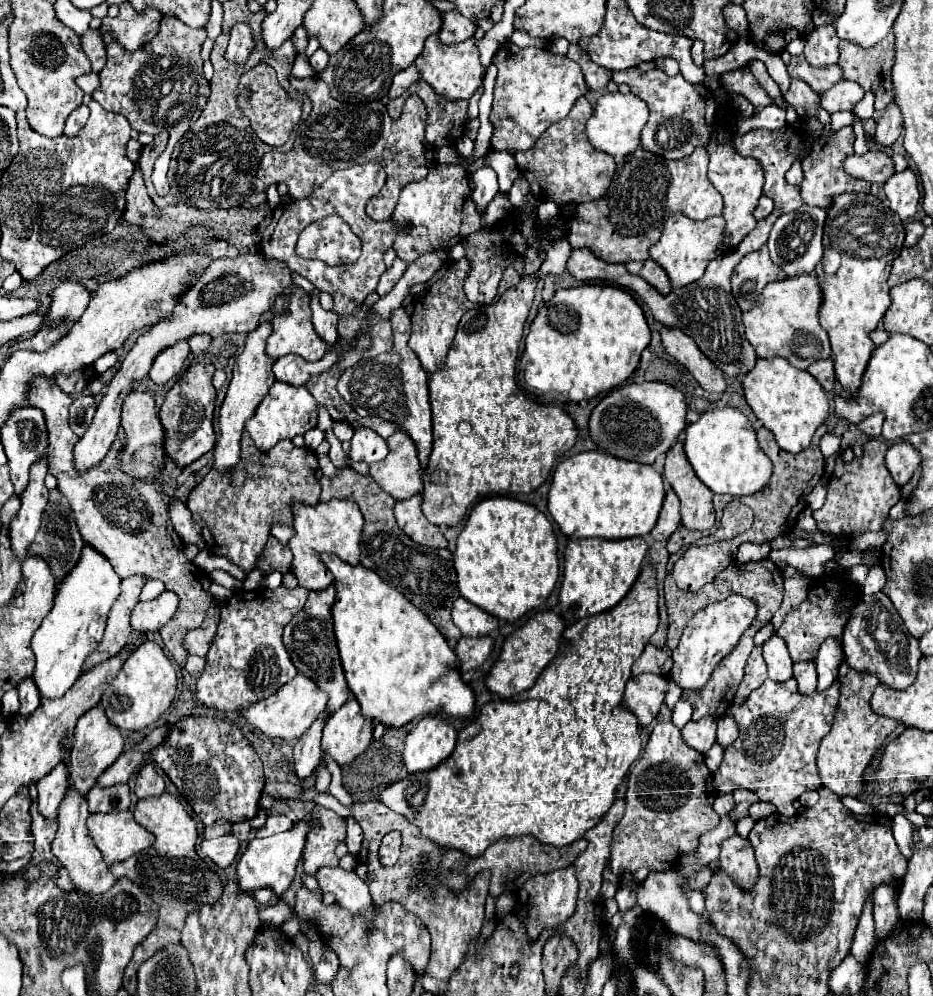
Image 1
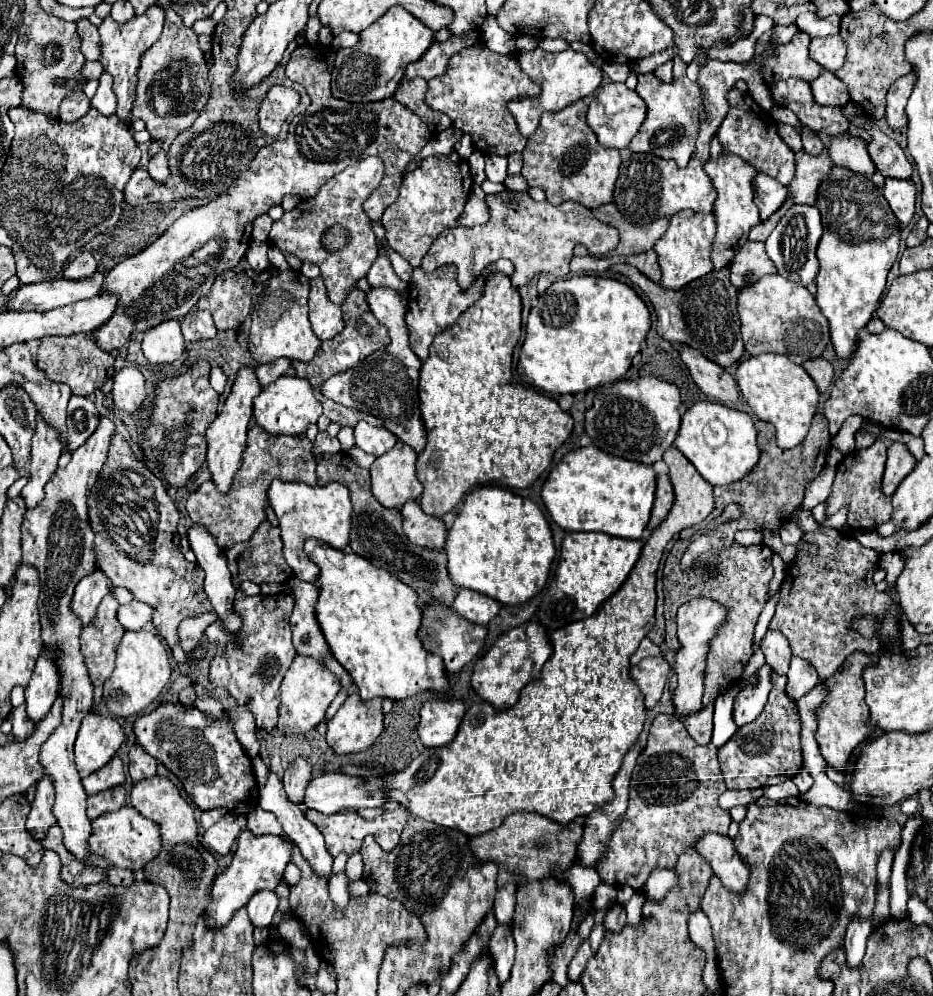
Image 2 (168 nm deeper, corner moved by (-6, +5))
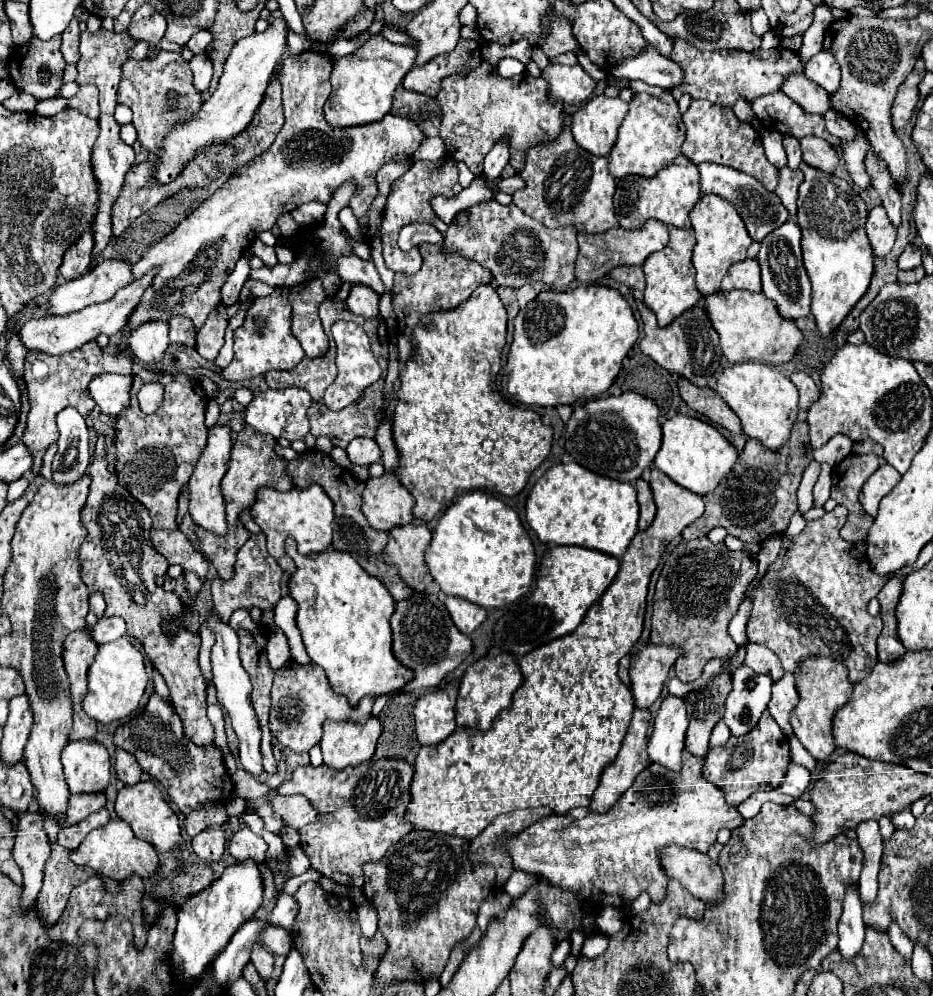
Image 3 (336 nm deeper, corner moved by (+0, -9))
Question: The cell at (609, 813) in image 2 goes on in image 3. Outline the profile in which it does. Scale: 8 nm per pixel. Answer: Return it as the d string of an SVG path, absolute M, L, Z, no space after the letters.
M635 708L633 712L633 720L631 720L631 728L621 744L621 750L619 750L619 756L615 758L613 764L609 764L601 776L601 782L599 782L599 788L595 790L593 798L591 798L591 812L593 814L607 814L613 804L621 798L621 794L633 784L635 776L649 764L649 754L647 754L647 728L649 728L649 720L651 720L651 714L649 710L643 712L639 708Z

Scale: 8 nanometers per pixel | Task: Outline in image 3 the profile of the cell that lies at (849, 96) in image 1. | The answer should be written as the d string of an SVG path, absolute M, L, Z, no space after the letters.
M803 74L791 76L781 90L809 114L825 114L829 110L829 94Z

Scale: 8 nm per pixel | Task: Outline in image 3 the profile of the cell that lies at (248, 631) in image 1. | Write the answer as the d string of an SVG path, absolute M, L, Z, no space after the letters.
M245 608L241 610L235 610L229 624L233 628L237 628L237 634L239 634L239 640L241 640L241 646L239 646L239 656L241 656L241 664L243 668L247 670L249 678L251 678L251 684L253 684L253 706L255 706L255 712L257 712L257 718L259 718L259 728L263 732L263 738L261 738L261 754L263 754L263 768L265 772L273 774L277 772L277 762L275 762L275 756L273 756L273 744L271 744L271 730L269 730L269 712L271 712L271 686L273 686L273 676L275 676L275 670L269 666L269 660L267 660L267 628L263 628L261 624L257 624L249 612Z

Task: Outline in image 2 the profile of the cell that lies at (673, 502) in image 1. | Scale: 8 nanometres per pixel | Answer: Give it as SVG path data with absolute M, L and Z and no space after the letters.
M659 474L657 476L657 494L655 494L653 510L651 510L651 520L649 520L649 530L655 530L655 526L659 526L665 520L671 506L673 506L673 486L671 486L667 474Z

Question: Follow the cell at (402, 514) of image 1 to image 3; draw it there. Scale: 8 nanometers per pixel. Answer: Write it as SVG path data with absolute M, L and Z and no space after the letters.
M405 524L389 530L387 562L399 566L399 574L407 586L423 592L431 582L431 572L425 564L425 550L431 544L431 530L425 524Z

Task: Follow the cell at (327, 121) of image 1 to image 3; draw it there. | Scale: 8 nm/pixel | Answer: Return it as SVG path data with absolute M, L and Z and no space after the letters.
M311 50L283 60L281 86L285 126L277 140L267 152L251 160L243 172L231 176L209 200L193 210L133 266L133 280L143 278L151 270L157 270L157 276L131 312L123 328L125 334L149 320L169 322L173 316L191 318L199 330L207 314L221 304L221 288L243 250L255 240L255 234L271 230L281 214L293 212L301 204L327 204L335 188L349 178L355 178L359 184L359 192L355 192L349 206L359 220L367 218L379 192L375 182L379 168L391 160L399 162L413 156L425 136L417 124L393 114L385 114L379 122L363 126L329 126L323 116L323 104L331 92L331 68L333 62L327 54Z

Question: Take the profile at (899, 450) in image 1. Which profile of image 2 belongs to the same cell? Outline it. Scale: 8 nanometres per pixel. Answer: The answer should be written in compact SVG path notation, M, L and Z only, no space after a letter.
M893 442L887 450L887 466L883 472L883 480L881 480L881 492L885 496L891 496L899 482L915 468L917 460L913 458L913 454L907 450L905 444L901 442Z

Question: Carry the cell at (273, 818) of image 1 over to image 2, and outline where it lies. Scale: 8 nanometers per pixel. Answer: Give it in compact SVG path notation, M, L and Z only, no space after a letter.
M259 806L253 810L253 814L247 816L247 828L251 830L253 836L265 836L265 834L279 836L283 832L279 820L273 814L261 810Z

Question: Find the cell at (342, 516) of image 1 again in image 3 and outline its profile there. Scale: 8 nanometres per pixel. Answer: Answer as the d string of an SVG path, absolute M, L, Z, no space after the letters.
M319 484L311 488L303 488L303 490L295 488L289 492L263 488L257 492L255 506L251 506L251 516L255 518L255 522L261 526L261 530L267 536L267 552L277 560L281 570L285 570L287 574L295 572L295 562L285 554L287 538L295 538L297 550L301 554L317 554L331 546L331 538L333 538L331 524L333 524L335 512L333 512L331 498L325 494L325 490Z

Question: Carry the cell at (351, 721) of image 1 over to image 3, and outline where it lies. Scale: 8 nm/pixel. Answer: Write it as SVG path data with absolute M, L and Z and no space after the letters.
M375 716L363 724L327 720L327 724L323 724L321 738L323 762L335 770L367 762L375 752L379 734L381 724Z

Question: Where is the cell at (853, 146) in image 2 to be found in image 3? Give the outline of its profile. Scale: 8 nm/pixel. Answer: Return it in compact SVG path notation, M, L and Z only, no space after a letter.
M805 136L799 142L801 142L801 150L803 150L803 162L811 164L813 168L831 174L841 164L841 156L827 140L821 140L815 136Z

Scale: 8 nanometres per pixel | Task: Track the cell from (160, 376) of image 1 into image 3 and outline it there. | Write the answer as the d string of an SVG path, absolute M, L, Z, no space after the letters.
M161 320L143 324L143 328L131 332L129 348L133 352L133 358L141 362L161 362L169 348L169 324L161 324Z

